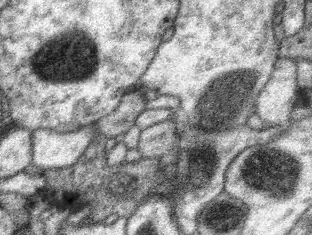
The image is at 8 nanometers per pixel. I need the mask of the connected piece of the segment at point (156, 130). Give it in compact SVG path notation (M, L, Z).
M163 121L163 123L157 123L143 131L139 151L143 153L145 159L155 159L155 157L161 159L169 151L173 151L177 147L177 143L179 143L177 123Z

